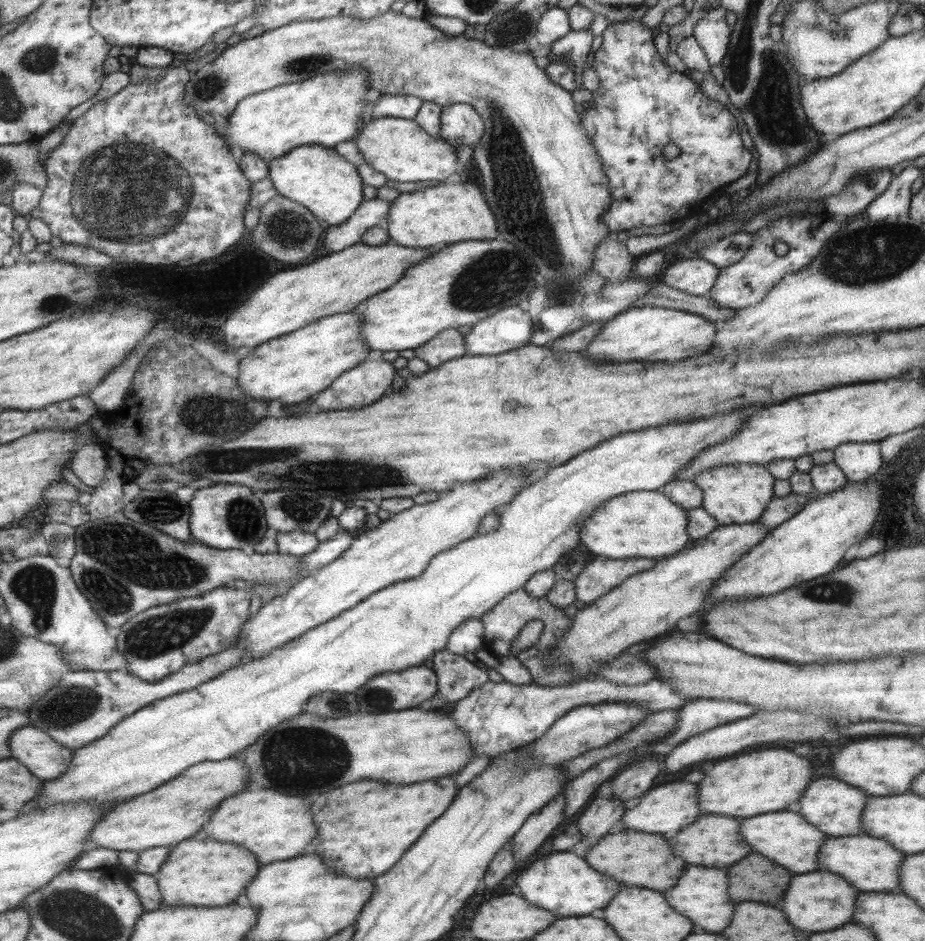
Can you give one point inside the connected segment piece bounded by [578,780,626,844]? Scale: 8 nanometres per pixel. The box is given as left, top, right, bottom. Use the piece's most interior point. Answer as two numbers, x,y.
603,815

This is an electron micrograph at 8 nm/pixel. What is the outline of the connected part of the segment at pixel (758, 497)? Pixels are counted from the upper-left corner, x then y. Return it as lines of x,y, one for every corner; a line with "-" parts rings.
736,463
698,472
694,482
703,492
701,508
719,525
756,523
775,497
774,478
765,465

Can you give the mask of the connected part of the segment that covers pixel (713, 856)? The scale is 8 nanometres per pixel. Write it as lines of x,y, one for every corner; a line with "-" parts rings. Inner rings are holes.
702,814
691,825
680,830
674,838
668,840
674,854
686,860
688,864
698,866
710,866
710,868
728,868
741,861
748,853
752,852
752,846
744,840
740,832
741,819
736,816
724,816
720,814

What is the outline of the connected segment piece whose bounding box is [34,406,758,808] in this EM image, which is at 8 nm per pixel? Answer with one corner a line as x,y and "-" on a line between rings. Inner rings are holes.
756,406
736,408
714,416
672,421
636,432
620,433
602,441
600,446
579,454
572,461
553,468
548,476
527,485
515,502
502,509
501,527
496,532
478,534
454,549
438,554
421,577
398,582
373,594
334,621
306,632
261,659
254,658
228,669
198,688
158,700
120,722
104,738
77,749
73,766
59,779
46,781
46,787
36,797
36,800
40,798
40,804
34,807
50,808
68,802
74,805
80,802
104,804
148,794
198,764
236,757
272,729
306,713
306,704
320,692
358,692
370,682
370,678
382,672
398,672
426,664
428,658
447,648
454,631
464,622
482,618
510,594
527,587
536,573
556,568
562,556
583,542
582,527
592,517
594,509
625,493
661,490
674,480
676,470
686,468
702,450
730,440
756,410

